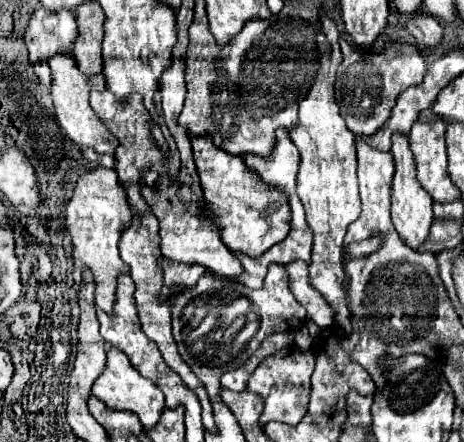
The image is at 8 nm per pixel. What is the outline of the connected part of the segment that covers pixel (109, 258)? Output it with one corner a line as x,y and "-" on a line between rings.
98,165
96,169
82,173
74,187
74,195
66,205
66,229
72,237
74,249
74,283
78,287
78,281
82,281
82,267
90,267
96,283
96,305
106,313
112,313
116,301
114,295
118,275
128,273
128,265
120,259
118,253
118,241
126,223
130,223
130,207
116,171

